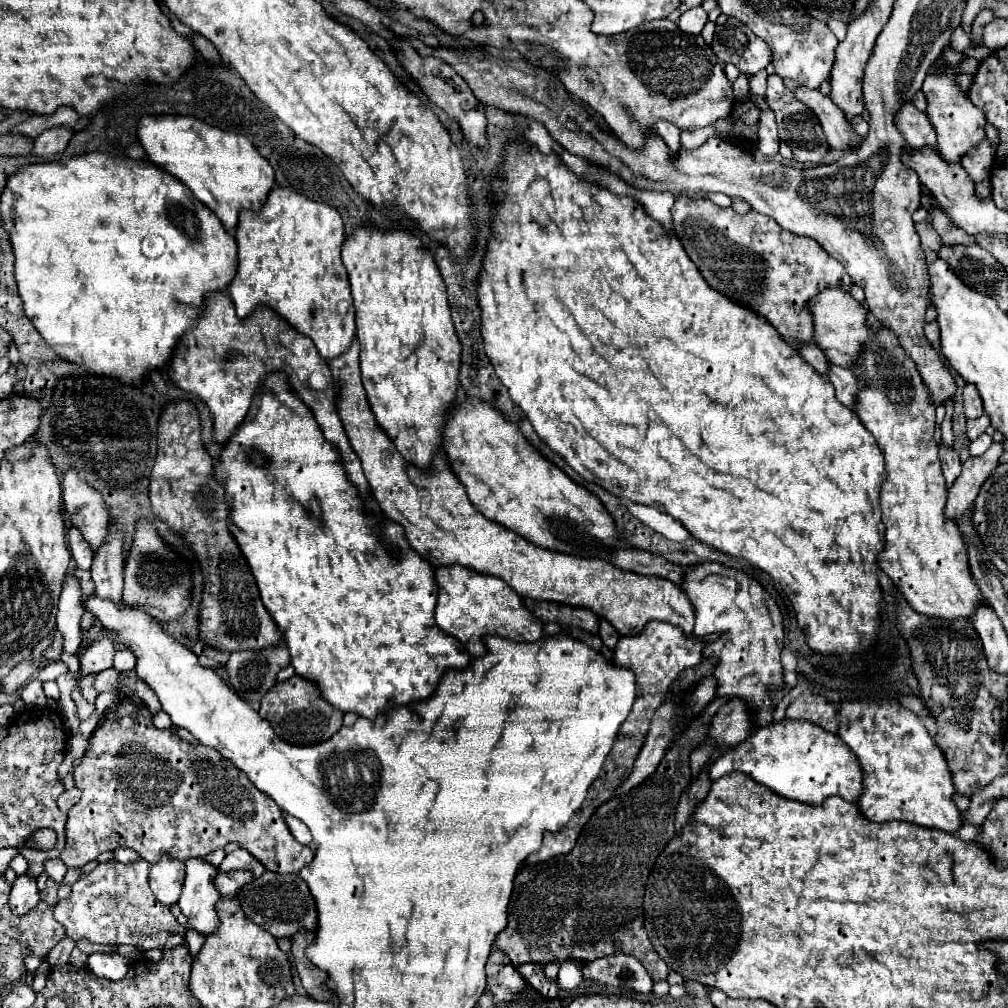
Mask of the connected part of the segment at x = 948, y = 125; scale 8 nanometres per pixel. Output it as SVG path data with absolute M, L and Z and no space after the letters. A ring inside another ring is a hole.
M945 69L943 77L935 77L933 73L929 73L925 83L923 83L923 93L927 97L927 117L929 117L931 125L935 127L935 133L937 133L937 153L941 153L941 159L945 159L949 163L961 163L961 159L985 139L985 123L987 123L985 113L981 109L973 107L973 103L967 99L967 95L959 89L955 77L957 77L957 71Z

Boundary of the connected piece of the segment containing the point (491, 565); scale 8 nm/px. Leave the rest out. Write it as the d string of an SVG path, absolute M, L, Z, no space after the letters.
M353 339L351 347L341 353L341 357L329 361L329 369L333 373L335 407L349 437L351 449L361 459L373 499L391 521L405 529L409 545L423 555L423 559L433 563L433 567L457 563L477 573L493 575L509 583L509 587L523 597L587 607L595 615L605 617L619 631L619 635L637 635L651 619L671 623L681 627L685 633L691 633L695 623L693 605L673 581L623 571L605 559L581 559L577 555L541 549L515 531L485 519L471 505L463 485L449 469L443 453L433 457L429 471L421 471L403 459L395 443L377 425L369 407L365 389L361 385L359 353L359 341Z

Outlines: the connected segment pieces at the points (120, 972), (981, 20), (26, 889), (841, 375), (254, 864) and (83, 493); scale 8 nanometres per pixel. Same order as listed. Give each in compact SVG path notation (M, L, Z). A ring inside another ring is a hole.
M93 953L93 955L89 955L87 967L97 977L119 981L125 977L125 973L129 969L129 961L119 953Z
M989 9L979 11L979 15L977 15L975 21L973 21L973 41L975 41L975 43L981 43L981 31L983 31L983 27L985 27L989 21L993 21L993 19L995 19L993 11L989 11Z
M19 875L13 883L9 905L15 915L25 915L29 909L33 909L39 903L39 889L37 889L37 879L31 875Z
M829 363L829 375L827 379L833 383L835 387L835 397L837 401L841 401L843 405L847 407L853 407L855 405L855 395L861 387L859 379L853 375L851 369L845 369L845 367L837 367L833 363Z
M237 849L237 851L229 853L223 859L223 863L219 865L219 871L245 871L245 869L253 871L255 877L265 871L265 867L249 851L245 851L245 849Z
M69 469L63 475L63 501L71 525L81 529L85 541L93 551L97 551L107 537L109 521L109 513L105 501L101 499L101 493L89 487L89 483L81 481L75 469Z

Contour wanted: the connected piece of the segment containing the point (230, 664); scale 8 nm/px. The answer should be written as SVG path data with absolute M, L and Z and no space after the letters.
M285 641L261 651L235 651L227 661L227 677L233 691L247 703L259 703L275 685L277 673L291 663Z

